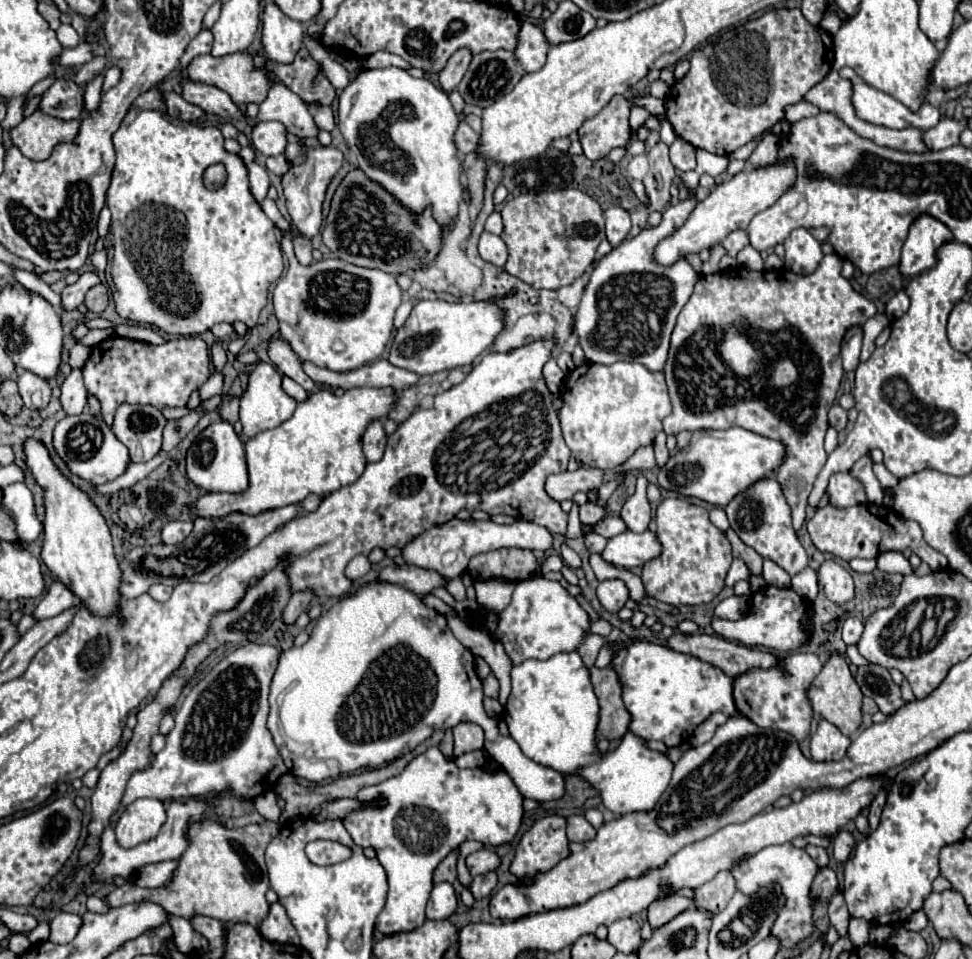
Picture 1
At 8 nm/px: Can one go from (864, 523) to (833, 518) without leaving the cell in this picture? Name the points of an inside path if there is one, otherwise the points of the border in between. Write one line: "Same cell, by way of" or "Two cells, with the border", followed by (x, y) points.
Same cell, by way of (849, 525)

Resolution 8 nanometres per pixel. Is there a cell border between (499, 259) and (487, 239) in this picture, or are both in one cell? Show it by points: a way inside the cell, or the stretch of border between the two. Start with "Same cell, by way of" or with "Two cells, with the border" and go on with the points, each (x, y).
Same cell, by way of (496, 260)

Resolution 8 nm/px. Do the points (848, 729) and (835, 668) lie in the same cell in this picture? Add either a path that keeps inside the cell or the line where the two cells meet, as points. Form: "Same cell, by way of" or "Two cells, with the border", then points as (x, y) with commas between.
Same cell, by way of (851, 699)

